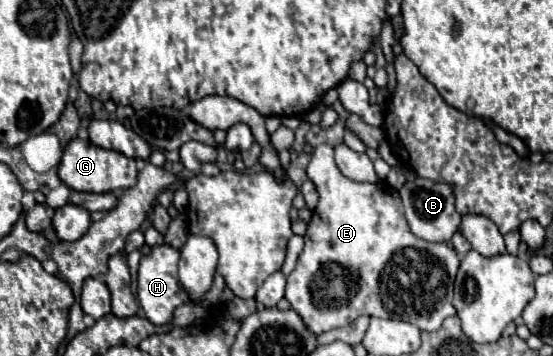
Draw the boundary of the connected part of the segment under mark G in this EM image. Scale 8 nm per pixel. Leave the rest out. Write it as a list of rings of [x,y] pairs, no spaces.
[[[73,139],[67,143],[63,159],[59,163],[59,177],[65,185],[73,191],[87,191],[87,193],[109,193],[109,191],[123,191],[137,185],[137,165],[135,159],[121,155],[119,151],[109,151],[93,145],[89,139]]]

